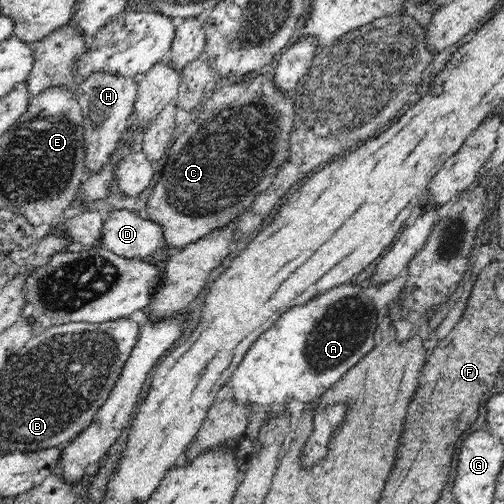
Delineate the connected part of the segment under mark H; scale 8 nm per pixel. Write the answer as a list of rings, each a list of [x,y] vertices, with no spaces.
[[[96,71],[75,86],[78,102],[84,119],[84,138],[86,140],[86,168],[95,171],[108,162],[114,150],[119,148],[123,132],[129,127],[130,116],[134,113],[138,96],[136,76],[114,75]]]

